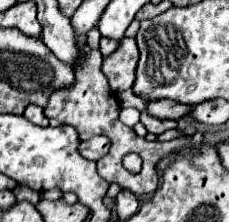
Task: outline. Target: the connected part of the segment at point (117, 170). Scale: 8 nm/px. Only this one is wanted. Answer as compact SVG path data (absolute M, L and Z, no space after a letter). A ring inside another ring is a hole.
M78 36L78 50L80 50L80 58L76 60L76 66L72 66L72 68L74 68L74 74L76 74L76 80L74 80L72 86L54 90L54 92L50 94L48 104L46 104L46 108L44 108L46 118L56 118L60 124L74 126L80 140L92 138L92 136L96 136L96 134L104 134L106 138L110 138L110 152L98 160L98 174L100 174L106 182L116 182L116 184L120 184L124 190L134 192L136 196L152 194L152 192L156 190L156 186L158 186L156 162L162 160L162 158L168 156L168 154L172 154L172 152L178 152L180 148L186 148L186 146L196 148L196 146L200 146L204 134L202 132L196 132L192 135L192 138L176 138L176 140L170 140L170 142L146 142L144 138L138 138L132 128L128 128L126 124L122 124L122 122L118 120L118 112L120 112L118 100L116 100L116 96L112 94L112 90L108 88L106 76L100 72L102 54L100 54L98 50L88 48L88 44L86 44L86 40L84 40L82 36ZM128 152L136 152L136 154L142 158L142 172L140 172L140 174L130 174L130 172L122 166L122 158L124 158Z

